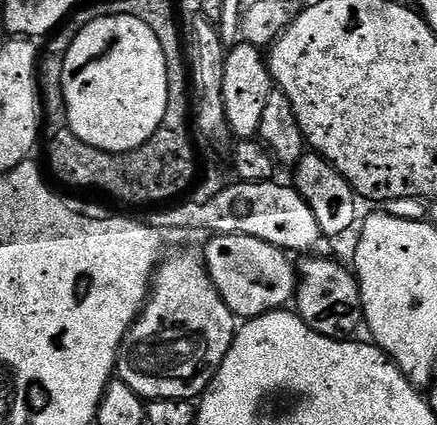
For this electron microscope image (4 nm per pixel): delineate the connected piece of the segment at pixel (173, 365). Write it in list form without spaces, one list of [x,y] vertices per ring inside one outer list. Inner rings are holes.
[[[180,253],[170,261],[163,260],[154,274],[145,307],[133,323],[120,349],[119,380],[127,383],[137,395],[149,402],[158,399],[192,401],[199,398],[207,393],[208,386],[212,384],[220,369],[220,364],[226,359],[236,337],[237,328],[238,318],[230,311],[230,307],[226,307],[226,303],[214,287],[203,256]]]

